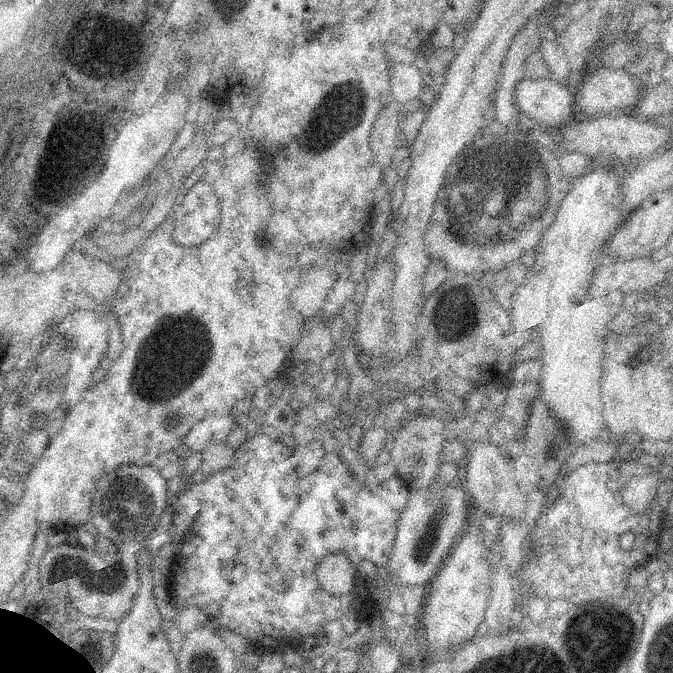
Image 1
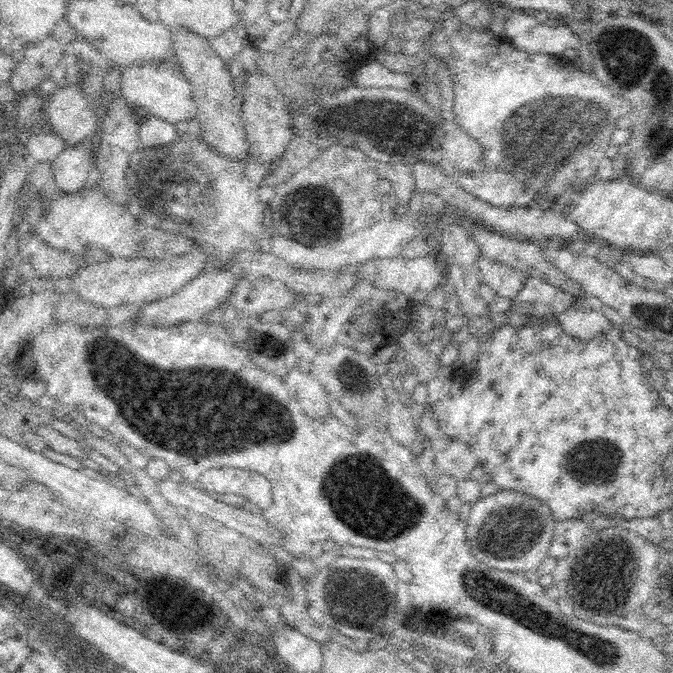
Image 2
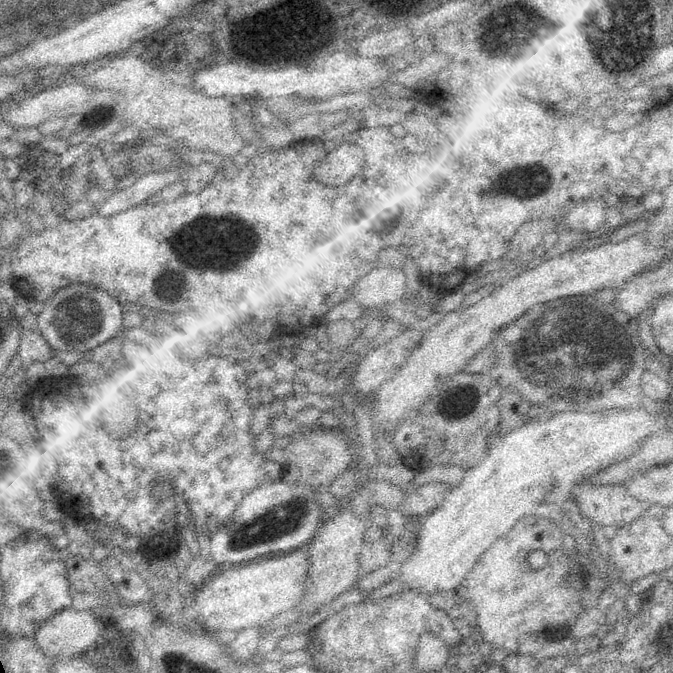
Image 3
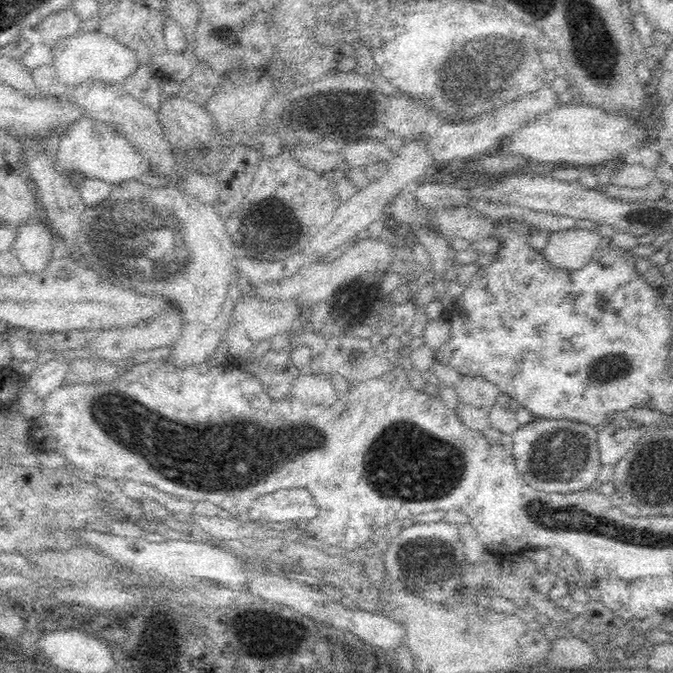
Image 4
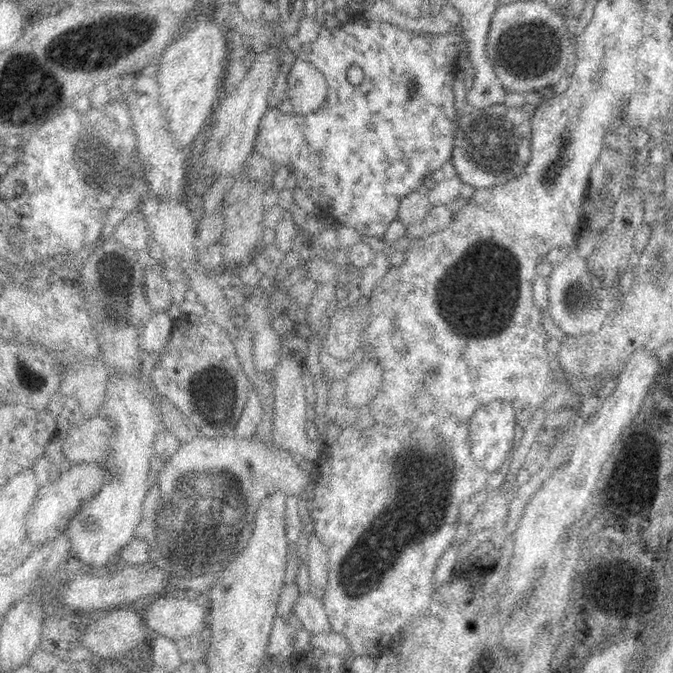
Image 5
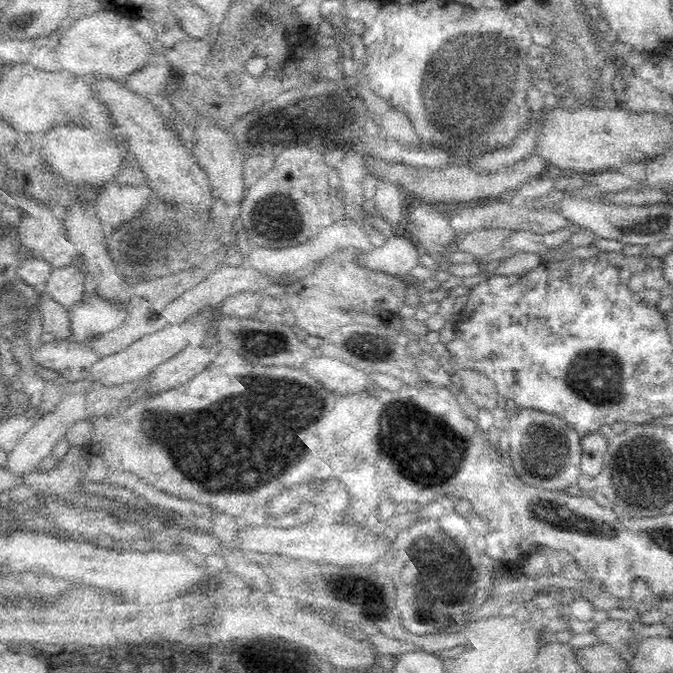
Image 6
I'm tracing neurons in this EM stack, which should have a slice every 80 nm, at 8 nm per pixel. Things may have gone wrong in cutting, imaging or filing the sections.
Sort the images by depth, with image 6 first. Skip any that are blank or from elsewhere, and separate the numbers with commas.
6, 2, 4, 5, 1, 3

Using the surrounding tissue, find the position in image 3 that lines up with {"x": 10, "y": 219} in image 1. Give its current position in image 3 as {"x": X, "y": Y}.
{"x": 198, "y": 31}

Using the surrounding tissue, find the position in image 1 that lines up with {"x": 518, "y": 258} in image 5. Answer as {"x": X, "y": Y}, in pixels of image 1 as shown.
{"x": 126, "y": 388}

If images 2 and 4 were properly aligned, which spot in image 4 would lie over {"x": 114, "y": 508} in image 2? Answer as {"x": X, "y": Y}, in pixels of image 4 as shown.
{"x": 183, "y": 563}

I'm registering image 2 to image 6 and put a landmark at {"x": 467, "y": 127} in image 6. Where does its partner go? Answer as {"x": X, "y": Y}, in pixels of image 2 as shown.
{"x": 535, "y": 178}

